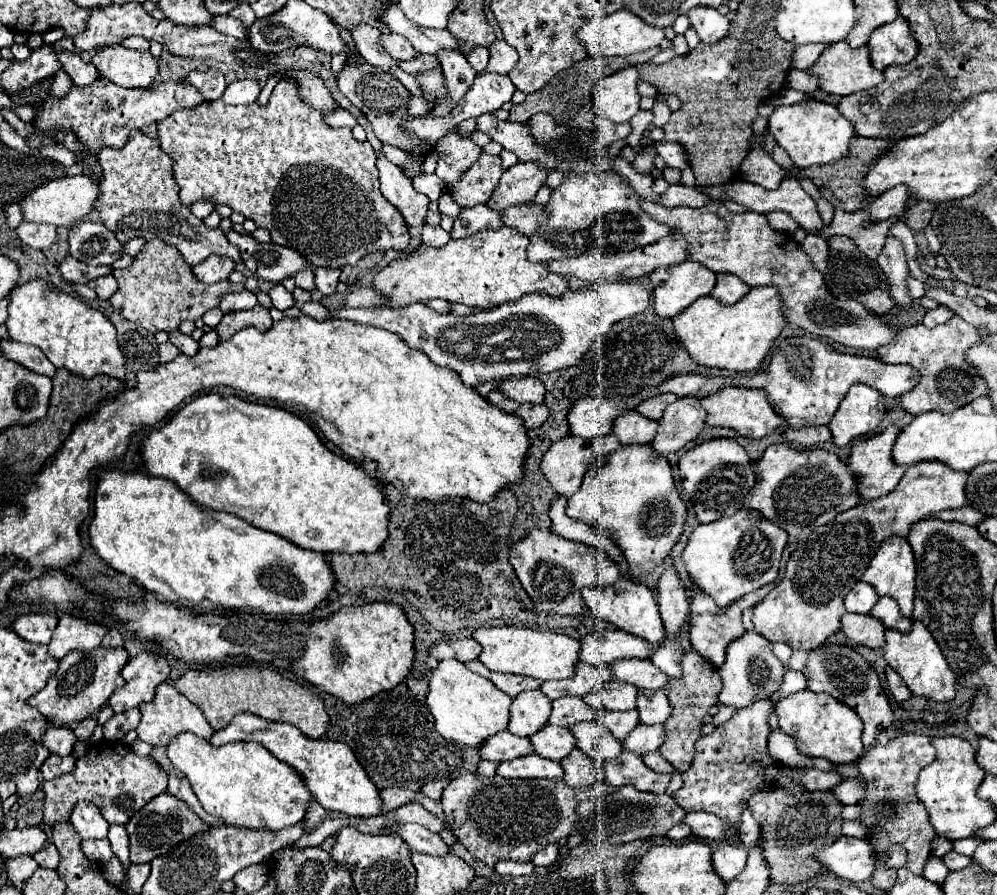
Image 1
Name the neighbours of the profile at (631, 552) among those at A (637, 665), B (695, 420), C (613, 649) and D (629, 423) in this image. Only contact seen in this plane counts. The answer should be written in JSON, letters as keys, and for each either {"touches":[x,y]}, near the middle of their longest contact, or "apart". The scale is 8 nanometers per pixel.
{"A":"apart","B":{"touches":[658,451]},"C":"apart","D":{"touches":[636,443]}}

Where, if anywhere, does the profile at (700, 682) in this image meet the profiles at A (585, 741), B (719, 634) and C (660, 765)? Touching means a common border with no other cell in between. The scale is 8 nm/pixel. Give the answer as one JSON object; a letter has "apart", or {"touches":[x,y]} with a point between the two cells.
{"A":"apart","B":{"touches":[705,659]},"C":{"touches":[666,760]}}

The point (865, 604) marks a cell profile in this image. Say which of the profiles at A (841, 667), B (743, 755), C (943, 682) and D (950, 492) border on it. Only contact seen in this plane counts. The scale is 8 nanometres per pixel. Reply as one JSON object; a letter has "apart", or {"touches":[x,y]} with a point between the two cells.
{"A":"apart","B":"apart","C":"apart","D":{"touches":[847,593]}}

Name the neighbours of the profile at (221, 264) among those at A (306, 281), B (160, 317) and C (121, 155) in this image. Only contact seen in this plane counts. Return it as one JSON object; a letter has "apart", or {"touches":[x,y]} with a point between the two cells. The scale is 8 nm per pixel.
{"A":"apart","B":{"touches":[203,281]},"C":{"touches":[214,254]}}

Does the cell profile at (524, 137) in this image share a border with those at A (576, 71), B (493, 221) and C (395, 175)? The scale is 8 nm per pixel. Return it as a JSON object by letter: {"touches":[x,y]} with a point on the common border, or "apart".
{"A":{"touches":[515,121]},"B":"apart","C":"apart"}

